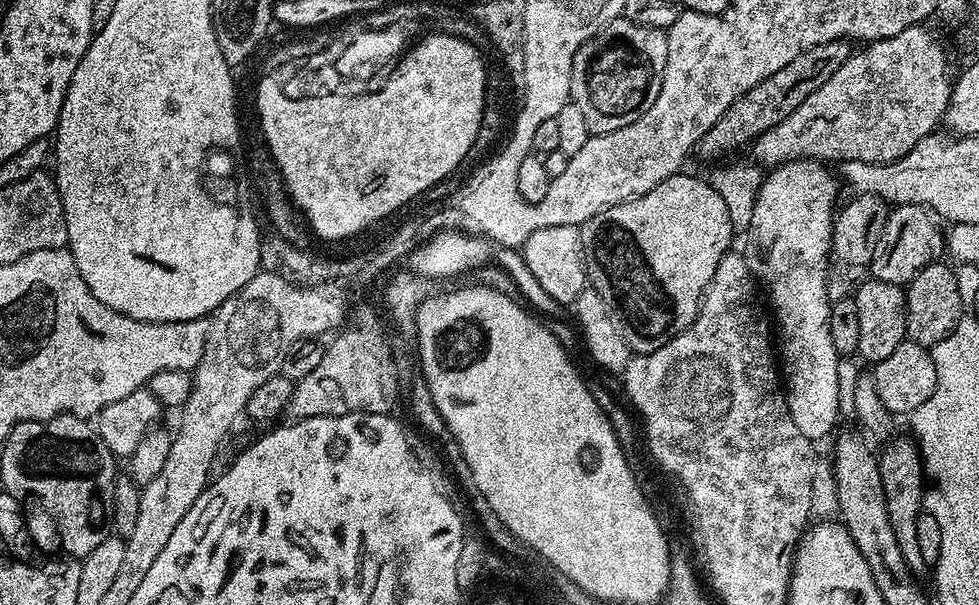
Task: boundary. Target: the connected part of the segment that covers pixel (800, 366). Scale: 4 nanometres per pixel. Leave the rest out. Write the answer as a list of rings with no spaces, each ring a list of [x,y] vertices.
[[[797,158],[794,160],[787,160],[784,164],[777,164],[771,169],[772,172],[763,177],[760,181],[760,188],[757,190],[756,201],[753,204],[752,217],[750,218],[749,226],[746,231],[746,238],[748,238],[748,248],[746,255],[748,258],[748,265],[752,271],[753,276],[757,281],[768,291],[768,300],[772,303],[772,312],[776,315],[776,324],[774,320],[774,328],[780,331],[780,340],[778,336],[778,360],[782,365],[782,380],[786,385],[786,399],[788,402],[788,413],[790,418],[794,418],[794,426],[798,426],[798,430],[802,430],[802,434],[806,434],[806,438],[813,442],[824,440],[828,435],[831,437],[837,431],[836,419],[841,419],[841,412],[839,410],[838,400],[838,366],[842,362],[842,357],[834,350],[834,341],[830,339],[830,310],[832,305],[830,303],[830,295],[828,296],[828,260],[833,255],[831,234],[832,225],[834,221],[834,213],[837,211],[838,203],[836,204],[836,180],[832,177],[832,172],[827,163],[818,160],[806,160]]]

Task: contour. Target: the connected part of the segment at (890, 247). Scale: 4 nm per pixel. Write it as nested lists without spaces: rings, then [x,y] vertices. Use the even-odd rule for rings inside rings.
[[[897,204],[888,213],[888,220],[882,230],[881,238],[878,240],[877,249],[874,250],[870,263],[871,279],[882,282],[906,286],[921,272],[926,265],[935,264],[945,255],[946,232],[940,229],[941,221],[929,209],[923,208],[920,204]]]

